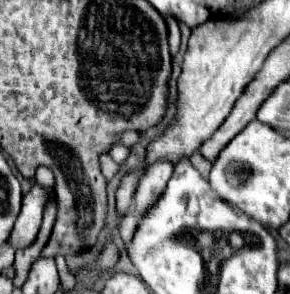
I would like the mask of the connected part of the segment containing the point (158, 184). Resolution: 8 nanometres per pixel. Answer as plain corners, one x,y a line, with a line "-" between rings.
159,160
159,162
153,162
143,172
135,192
135,210
139,216
143,216
157,202
157,196
161,196
161,192
165,190
165,184
173,174
173,168
175,164
171,160

